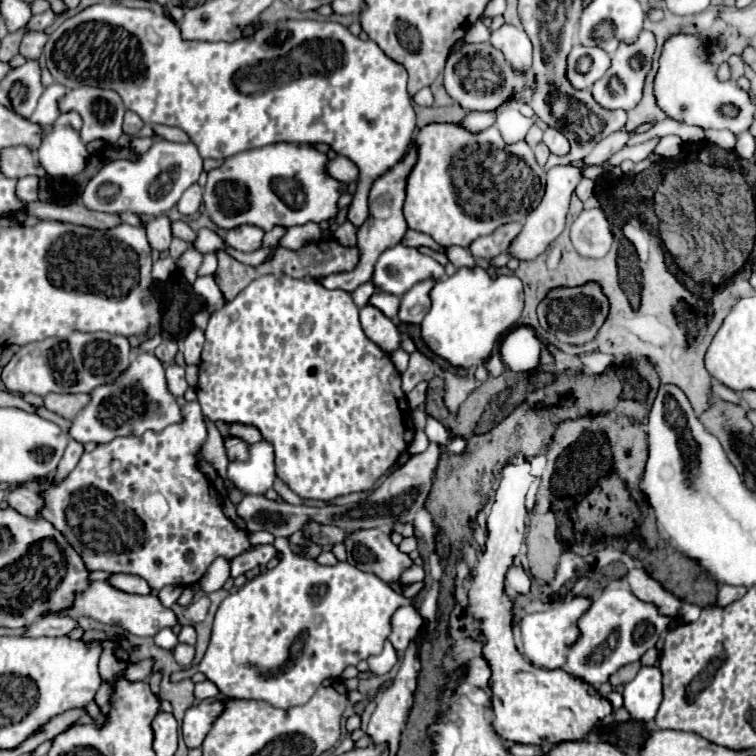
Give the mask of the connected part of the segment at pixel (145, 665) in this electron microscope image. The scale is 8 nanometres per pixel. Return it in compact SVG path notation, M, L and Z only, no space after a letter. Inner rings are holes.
M142 660L136 664L128 664L124 670L124 678L128 682L140 682L140 680L148 680L150 678L150 668L152 668L152 660Z

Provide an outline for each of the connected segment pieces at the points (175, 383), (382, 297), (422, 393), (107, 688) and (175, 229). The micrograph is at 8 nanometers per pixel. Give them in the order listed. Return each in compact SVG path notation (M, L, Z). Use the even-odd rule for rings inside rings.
M176 364L166 366L166 384L168 384L168 390L172 396L182 396L188 388L186 378L184 378L184 368L180 368Z
M376 292L372 294L370 302L380 308L388 318L394 318L398 314L398 306L400 306L400 298L396 298L394 294L384 294L384 292Z
M423 381L408 394L408 406L410 406L412 410L424 404L424 400L426 400L426 388L428 388L428 384Z
M102 682L100 690L98 690L98 694L96 694L96 702L98 702L98 706L100 706L104 712L110 710L110 698L112 698L112 692L114 692L114 686L112 686L110 682Z
M176 220L176 222L172 222L172 236L174 238L182 238L182 240L186 240L186 242L192 244L194 238L196 238L196 232L186 222Z

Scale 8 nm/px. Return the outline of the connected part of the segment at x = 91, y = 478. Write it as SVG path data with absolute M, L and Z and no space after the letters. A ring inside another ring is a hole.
M188 402L182 406L182 422L168 426L160 434L148 430L142 436L116 438L108 444L100 444L92 452L82 454L78 466L62 484L48 486L48 490L40 494L46 502L40 516L64 534L70 546L82 556L88 570L134 574L144 578L152 590L160 590L166 584L196 584L218 556L232 560L252 548L250 532L238 528L224 516L222 498L198 468L196 454L206 442L206 436L208 432L200 404ZM154 492L160 492L160 496L168 502L168 514L162 518L150 518L144 512L144 498Z

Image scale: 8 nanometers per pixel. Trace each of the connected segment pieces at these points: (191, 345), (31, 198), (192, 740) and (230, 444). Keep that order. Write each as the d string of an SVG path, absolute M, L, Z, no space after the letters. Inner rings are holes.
M194 328L186 336L186 340L184 340L184 358L186 358L186 364L200 364L202 344L204 344L204 332Z
M24 176L18 180L18 188L16 188L16 196L22 202L36 202L38 200L38 176Z
M216 698L202 700L198 706L192 706L186 710L182 720L182 738L188 748L198 748L204 740L204 734L208 734L208 726L212 726L212 718L216 718Z
M228 438L224 440L224 446L226 446L226 452L228 452L228 458L248 458L248 444L242 442L240 438Z

